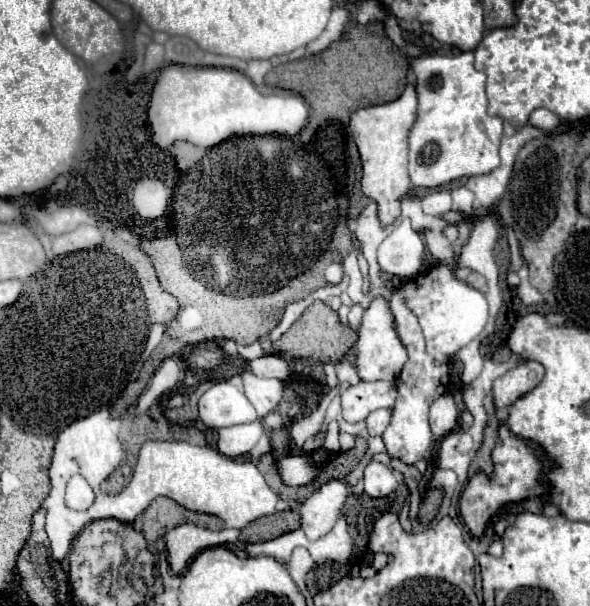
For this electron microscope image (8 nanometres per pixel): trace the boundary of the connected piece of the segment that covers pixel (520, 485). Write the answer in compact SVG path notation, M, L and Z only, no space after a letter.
M506 424L500 426L498 430L498 444L492 450L492 460L494 460L494 474L488 478L486 474L478 472L466 486L462 500L460 500L460 516L470 528L472 536L480 536L486 528L486 522L498 514L498 510L508 504L508 502L520 502L528 496L542 496L546 490L540 484L542 476L542 466L544 466L544 456L540 452L532 450L530 442L518 440Z

